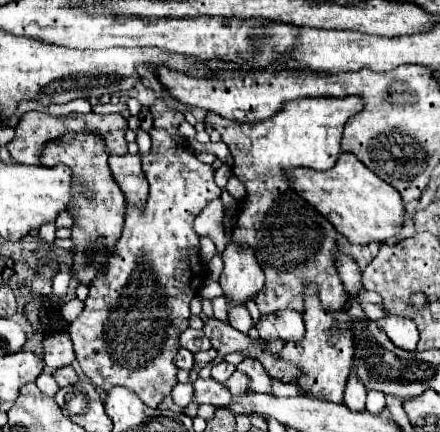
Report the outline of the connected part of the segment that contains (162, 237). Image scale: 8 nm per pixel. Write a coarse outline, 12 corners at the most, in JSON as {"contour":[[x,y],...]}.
{"contour":[[150,107],[126,205],[70,337],[84,375],[156,409],[208,277],[194,219],[220,187]]}

